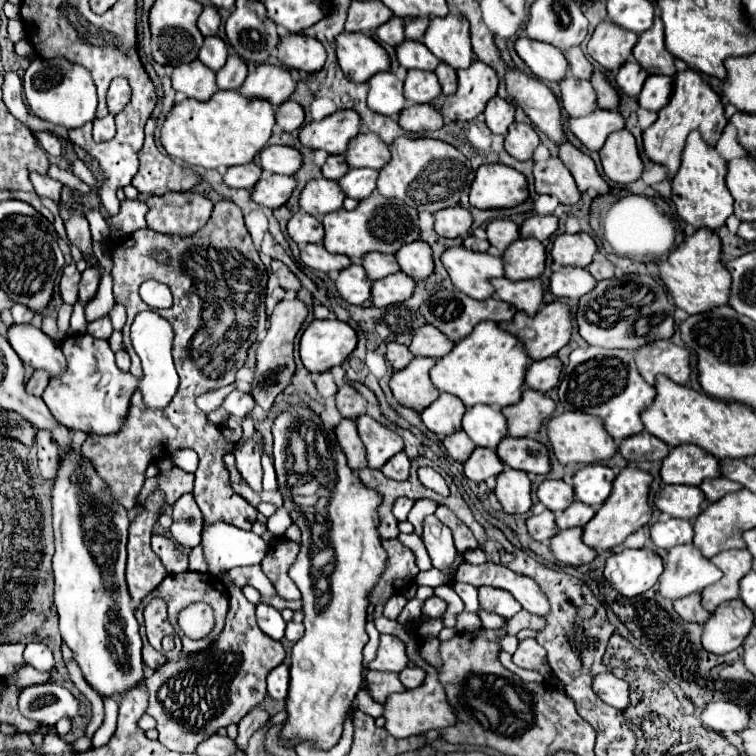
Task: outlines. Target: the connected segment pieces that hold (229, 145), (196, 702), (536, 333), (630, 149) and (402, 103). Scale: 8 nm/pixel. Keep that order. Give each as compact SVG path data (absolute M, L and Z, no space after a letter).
M238 90L216 92L208 102L186 98L170 110L162 126L162 146L172 156L190 166L220 168L252 162L268 144L274 128L274 106L268 100L246 100Z
M230 588L230 610L220 636L210 644L208 650L196 654L196 658L184 658L184 664L178 668L174 663L186 655L182 652L180 638L168 622L166 604L154 598L145 607L143 614L148 642L157 651L163 653L160 646L162 638L174 634L173 652L166 652L165 655L168 662L156 668L154 674L146 680L150 694L148 714L156 720L156 730L160 732L158 740L168 750L194 752L200 742L216 734L220 728L226 728L228 724L238 724L252 706L264 702L266 676L274 666L282 664L284 648L280 642L262 636L254 616L254 604L244 598L240 588Z
M554 300L552 304L542 306L536 316L516 312L510 322L504 322L500 326L524 340L526 352L532 360L544 360L548 356L554 356L570 340L570 306L566 302Z
M620 130L608 136L604 148L600 150L600 160L604 174L618 184L636 182L644 170L636 140L628 130Z
M378 72L368 84L370 110L386 116L398 116L406 108L406 98L402 98L402 80L398 80L392 72Z

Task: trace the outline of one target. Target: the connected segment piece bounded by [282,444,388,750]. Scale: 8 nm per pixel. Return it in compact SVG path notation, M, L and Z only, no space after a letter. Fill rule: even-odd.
M340 446L332 452L336 462L336 486L332 488L328 504L330 520L330 546L336 552L334 572L330 574L330 592L320 596L314 592L314 582L310 574L310 544L312 530L304 516L292 516L302 532L300 552L290 568L290 578L302 592L302 612L304 612L304 636L292 646L292 666L290 666L290 692L286 700L288 718L282 728L282 738L316 740L324 750L332 748L342 734L342 724L352 708L356 692L362 686L362 648L366 646L366 610L368 596L384 574L388 554L382 548L382 538L378 534L378 506L382 504L382 494L366 488L360 478L348 468L346 456Z

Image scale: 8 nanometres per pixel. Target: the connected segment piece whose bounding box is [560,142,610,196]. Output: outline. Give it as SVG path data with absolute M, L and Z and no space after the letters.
M570 142L560 144L560 160L564 162L564 166L570 170L570 174L576 180L576 186L580 192L586 190L594 190L596 194L608 194L610 186L604 182L604 178L598 174L594 160L584 154L582 150L578 150L576 146L572 146Z

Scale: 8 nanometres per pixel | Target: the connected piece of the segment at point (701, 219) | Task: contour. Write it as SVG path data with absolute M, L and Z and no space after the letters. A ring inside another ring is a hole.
M690 132L682 154L682 164L672 178L672 202L676 204L678 216L694 228L706 226L710 230L718 230L720 226L724 226L726 218L732 214L732 194L724 184L724 176L726 160L714 146L702 140L700 132Z

